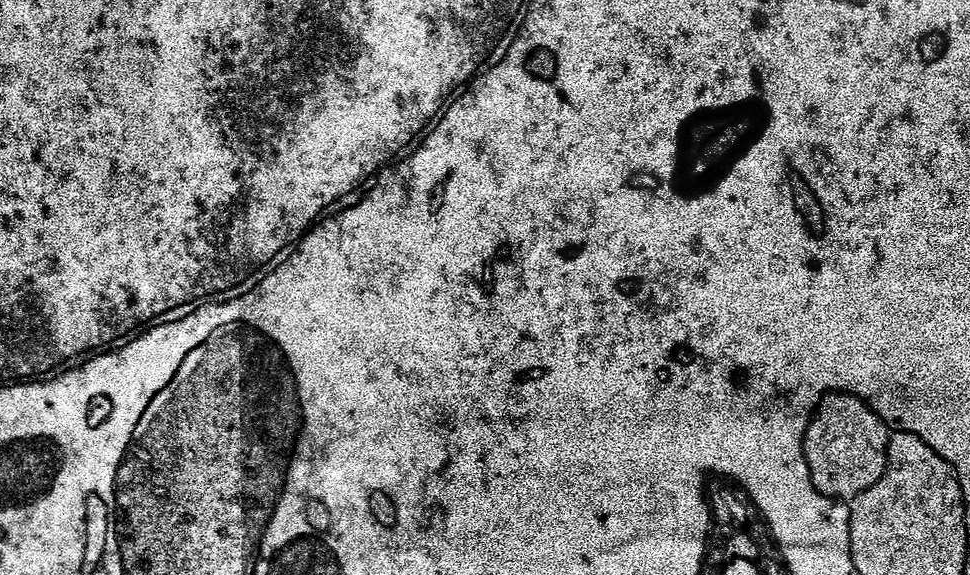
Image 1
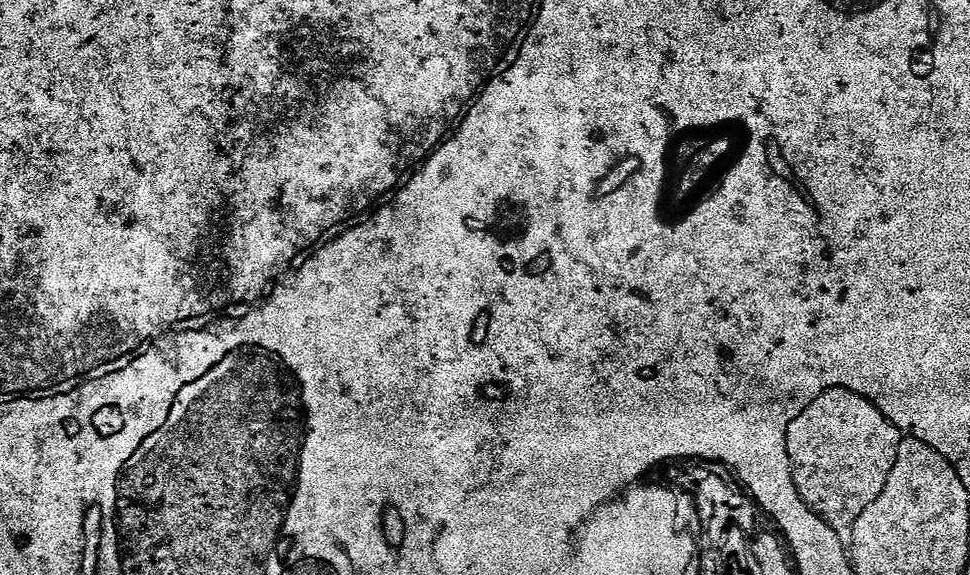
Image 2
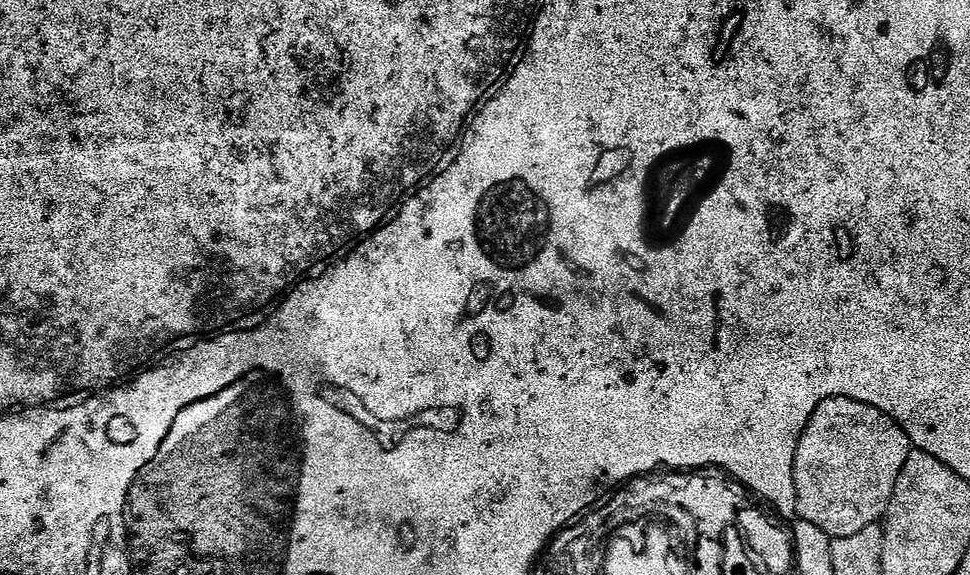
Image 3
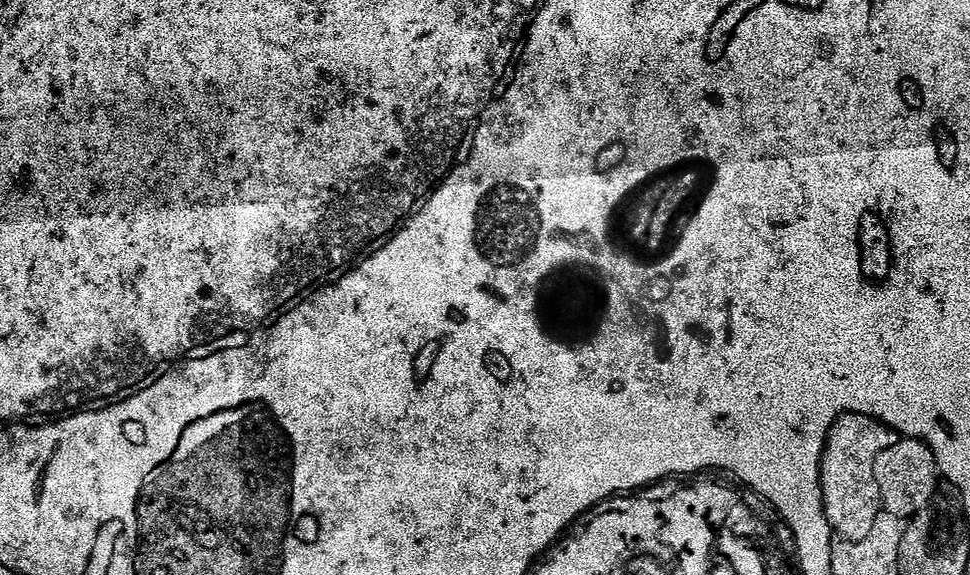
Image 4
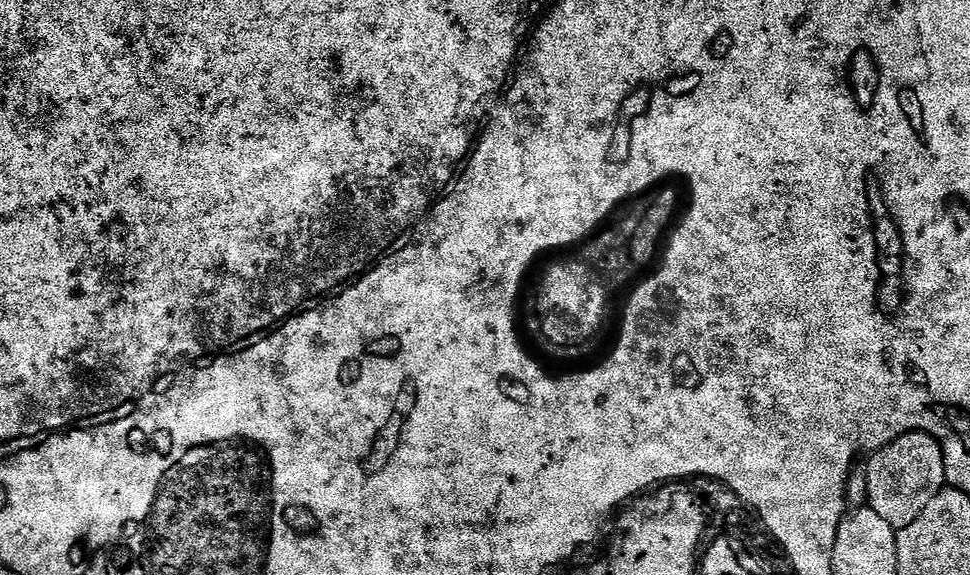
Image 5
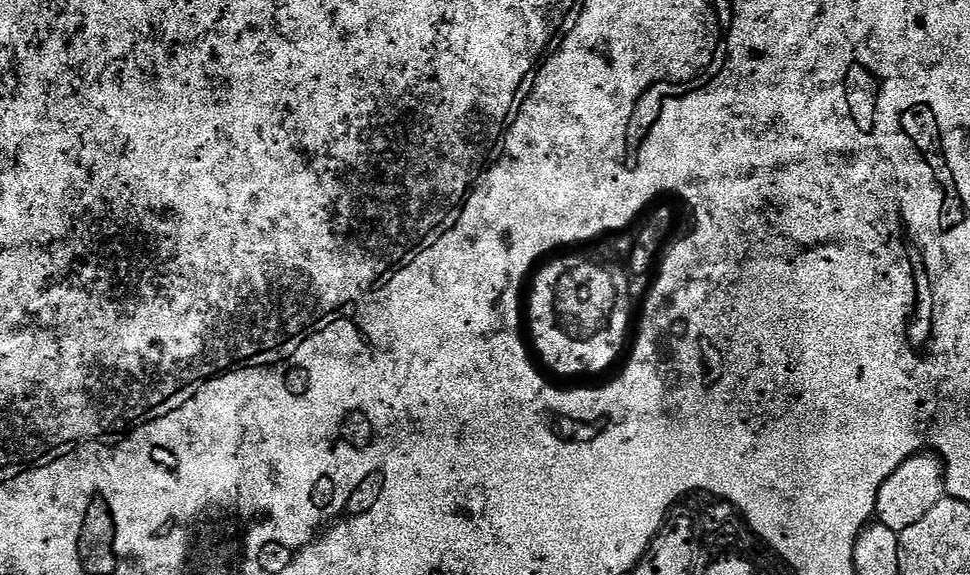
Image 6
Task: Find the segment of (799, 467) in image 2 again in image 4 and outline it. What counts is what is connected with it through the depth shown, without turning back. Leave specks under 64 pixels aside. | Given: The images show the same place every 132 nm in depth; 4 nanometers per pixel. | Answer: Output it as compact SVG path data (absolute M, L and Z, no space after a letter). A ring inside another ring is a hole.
M847 412L834 422L824 447L820 481L824 513L839 539L864 540L866 534L874 530L874 522L882 511L878 482L874 482L874 458L878 458L882 450L890 450L897 438L893 428L872 416Z

